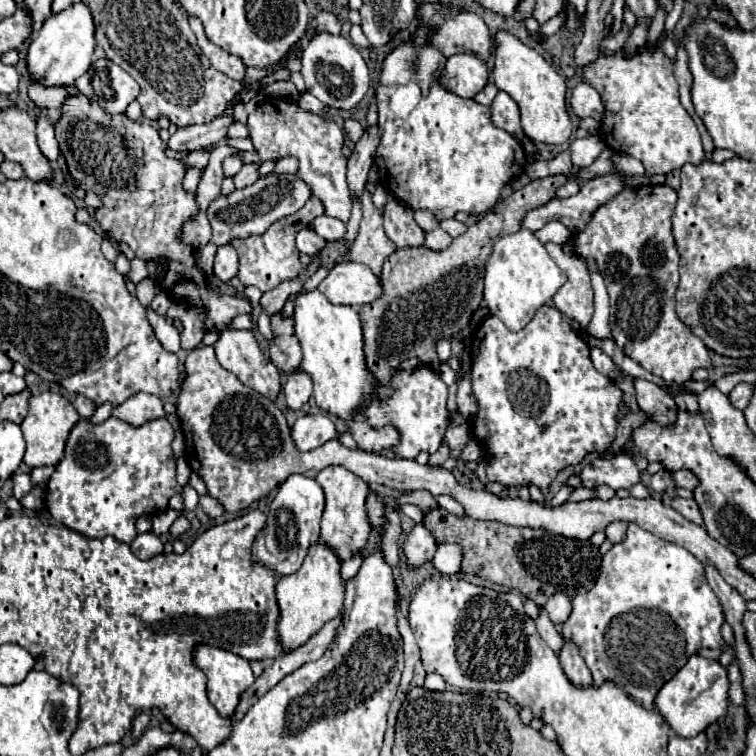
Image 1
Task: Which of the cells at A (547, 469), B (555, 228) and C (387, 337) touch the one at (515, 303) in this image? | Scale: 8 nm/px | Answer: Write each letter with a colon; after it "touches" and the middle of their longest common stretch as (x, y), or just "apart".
A: touches (524, 325)
B: touches (538, 239)
C: touches (488, 257)

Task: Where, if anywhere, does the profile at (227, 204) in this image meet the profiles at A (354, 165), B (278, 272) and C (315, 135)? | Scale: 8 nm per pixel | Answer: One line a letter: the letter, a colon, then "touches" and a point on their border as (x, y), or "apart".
A: apart
B: touches (271, 225)
C: touches (304, 182)

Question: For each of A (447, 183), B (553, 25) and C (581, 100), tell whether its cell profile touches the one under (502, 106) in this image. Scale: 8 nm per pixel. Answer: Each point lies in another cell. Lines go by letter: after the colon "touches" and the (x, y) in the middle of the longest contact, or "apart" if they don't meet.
A: touches (501, 127)
B: apart
C: apart

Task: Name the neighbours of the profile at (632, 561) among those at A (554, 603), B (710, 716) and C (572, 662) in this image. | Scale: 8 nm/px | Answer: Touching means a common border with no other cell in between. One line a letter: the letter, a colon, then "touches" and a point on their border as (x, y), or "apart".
A: touches (569, 614)
B: touches (672, 677)
C: touches (581, 657)

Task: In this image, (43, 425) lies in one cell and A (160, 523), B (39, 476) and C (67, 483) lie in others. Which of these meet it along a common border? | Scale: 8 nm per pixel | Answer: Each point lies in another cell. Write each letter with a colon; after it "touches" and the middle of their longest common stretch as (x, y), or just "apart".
A: apart
B: touches (43, 465)
C: touches (67, 440)

